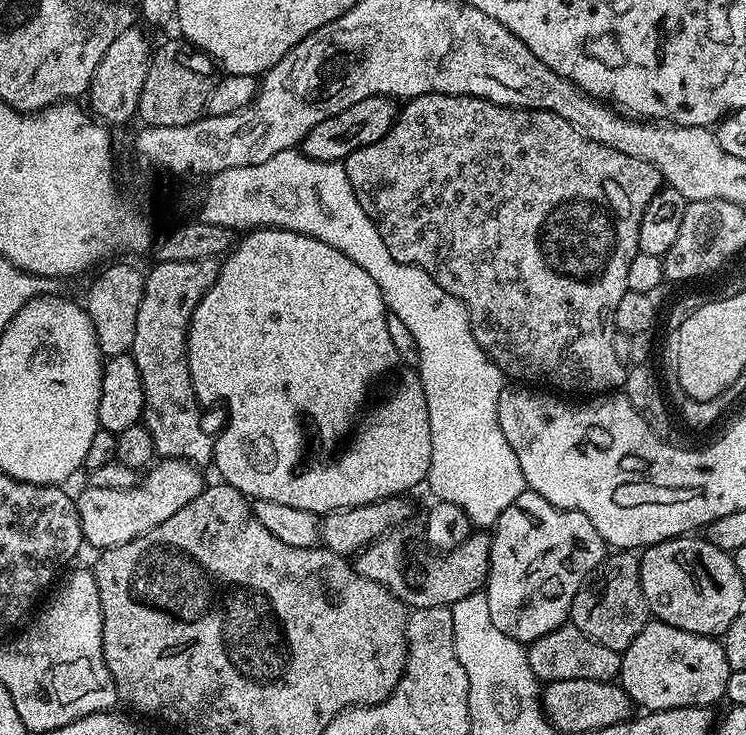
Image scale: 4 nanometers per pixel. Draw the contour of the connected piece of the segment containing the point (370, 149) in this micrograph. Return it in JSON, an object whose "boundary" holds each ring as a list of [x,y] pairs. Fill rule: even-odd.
{"boundary":[[[431,92],[425,96],[411,97],[405,104],[408,105],[405,108],[403,105],[397,111],[396,121],[390,126],[387,134],[382,138],[378,138],[378,142],[374,142],[370,146],[362,146],[358,150],[354,150],[342,162],[346,170],[346,178],[350,178],[350,186],[354,186],[354,194],[358,198],[358,202],[362,202],[362,210],[366,210],[366,214],[374,222],[374,226],[378,230],[386,250],[390,250],[390,254],[398,262],[413,264],[422,270],[426,270],[426,274],[430,274],[430,278],[434,278],[434,282],[438,286],[442,286],[442,290],[446,290],[451,296],[463,302],[466,306],[466,314],[470,318],[470,330],[474,334],[478,346],[482,346],[484,353],[500,367],[505,377],[512,379],[513,376],[516,379],[513,381],[527,382],[532,386],[543,386],[545,389],[555,390],[560,394],[576,394],[572,392],[584,392],[580,394],[608,394],[613,390],[623,389],[626,364],[625,361],[615,356],[614,342],[612,341],[612,333],[614,331],[612,315],[618,306],[618,301],[622,299],[622,294],[626,294],[629,291],[626,273],[630,270],[630,262],[634,262],[637,252],[640,251],[638,246],[638,226],[642,222],[642,214],[646,210],[646,206],[650,206],[650,198],[654,198],[654,194],[659,192],[662,187],[662,177],[659,170],[654,166],[650,166],[650,162],[642,162],[638,158],[630,158],[630,154],[618,154],[618,150],[610,150],[610,146],[602,146],[598,142],[587,140],[581,132],[574,130],[574,126],[570,126],[570,122],[566,122],[566,118],[558,118],[558,114],[547,112],[546,110],[538,110],[537,108],[503,108],[501,104],[495,104],[482,98],[451,96],[450,94],[438,94],[437,92]]]}

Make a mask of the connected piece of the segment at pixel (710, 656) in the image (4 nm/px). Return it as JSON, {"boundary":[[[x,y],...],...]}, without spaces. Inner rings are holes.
{"boundary":[[[655,618],[649,619],[647,626],[642,630],[642,634],[638,634],[638,638],[634,638],[634,642],[630,642],[630,646],[620,657],[620,674],[618,683],[621,688],[627,692],[629,698],[632,700],[633,705],[639,706],[641,709],[649,712],[657,712],[658,710],[670,710],[671,708],[681,708],[682,706],[702,706],[707,708],[715,705],[715,700],[718,702],[724,700],[724,691],[726,690],[726,678],[729,674],[728,663],[726,662],[726,654],[724,653],[724,645],[719,639],[711,636],[699,636],[698,634],[690,634],[686,630],[678,630],[674,626],[664,624]]]}

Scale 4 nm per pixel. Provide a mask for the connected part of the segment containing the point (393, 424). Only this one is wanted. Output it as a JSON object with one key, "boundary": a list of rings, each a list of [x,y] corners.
{"boundary":[[[253,228],[235,241],[234,247],[223,257],[218,278],[206,290],[198,302],[188,327],[186,355],[190,382],[194,386],[196,400],[201,406],[224,400],[228,407],[228,425],[215,437],[212,446],[212,464],[220,471],[219,479],[234,486],[242,495],[252,500],[283,502],[285,506],[298,506],[298,510],[310,510],[317,514],[337,512],[343,508],[366,506],[391,496],[404,496],[428,479],[430,462],[430,418],[426,410],[426,394],[420,385],[415,367],[409,366],[394,350],[394,342],[388,329],[389,311],[384,306],[384,295],[378,290],[378,282],[358,266],[350,262],[342,250],[326,246],[318,238],[298,234],[281,228]]]}

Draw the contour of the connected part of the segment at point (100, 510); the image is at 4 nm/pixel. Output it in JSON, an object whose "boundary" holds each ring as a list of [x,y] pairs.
{"boundary":[[[164,458],[153,463],[143,473],[142,482],[137,483],[134,488],[110,490],[109,488],[89,487],[88,492],[82,493],[76,500],[76,509],[80,515],[80,525],[85,541],[89,545],[92,543],[96,550],[103,550],[114,546],[122,546],[126,542],[154,530],[154,526],[158,526],[158,522],[166,522],[166,518],[178,514],[178,510],[182,510],[182,506],[186,506],[186,502],[198,498],[198,494],[206,486],[206,480],[200,477],[200,472],[201,469],[197,465],[190,464],[187,460]]]}

